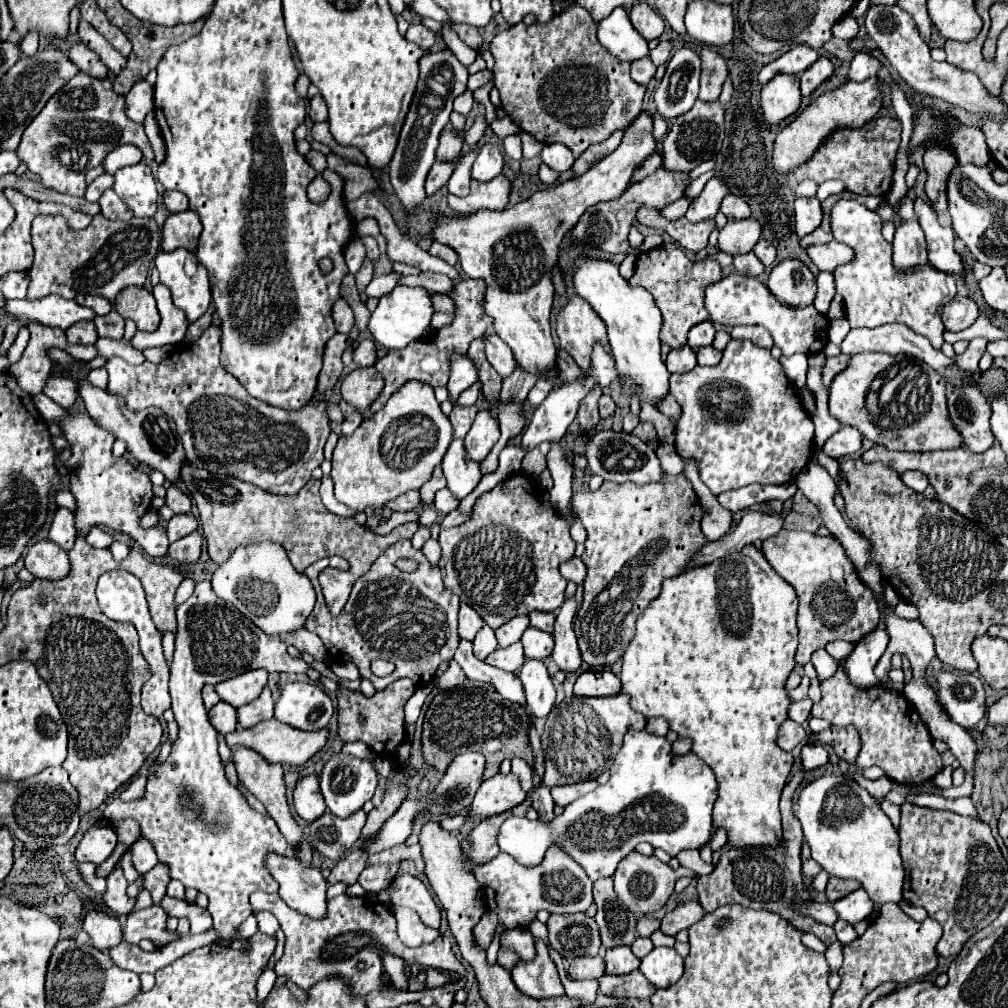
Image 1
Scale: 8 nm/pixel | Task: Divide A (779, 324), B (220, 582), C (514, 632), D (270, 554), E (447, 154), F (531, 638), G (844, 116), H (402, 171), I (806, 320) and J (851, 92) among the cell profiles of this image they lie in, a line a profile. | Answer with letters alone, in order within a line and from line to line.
A I
B D
C
E
F
G J
H

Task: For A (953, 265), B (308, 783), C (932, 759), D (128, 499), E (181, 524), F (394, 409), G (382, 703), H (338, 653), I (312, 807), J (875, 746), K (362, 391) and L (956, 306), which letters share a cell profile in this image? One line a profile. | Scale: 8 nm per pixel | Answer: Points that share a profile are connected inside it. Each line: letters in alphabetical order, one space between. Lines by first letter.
A
B I
C J
D
E
F
G
H
K
L

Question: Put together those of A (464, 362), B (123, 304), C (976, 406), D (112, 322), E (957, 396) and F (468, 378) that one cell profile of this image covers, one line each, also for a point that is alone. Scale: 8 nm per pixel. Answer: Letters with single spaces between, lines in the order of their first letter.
A F
B
C E
D

